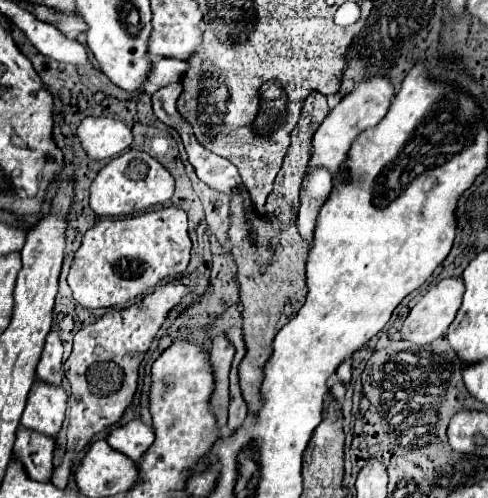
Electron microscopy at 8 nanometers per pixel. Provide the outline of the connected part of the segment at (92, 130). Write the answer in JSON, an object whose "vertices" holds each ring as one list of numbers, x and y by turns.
{"vertices":[[86,117,78,127,78,137,92,159,116,157,132,143,132,131,112,117]]}

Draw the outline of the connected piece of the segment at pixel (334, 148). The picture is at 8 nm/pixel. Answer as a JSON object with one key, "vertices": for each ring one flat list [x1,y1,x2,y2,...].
{"vertices":[[372,77,372,81,360,81,360,85,356,85,356,89,352,89,352,93,348,93,348,97,344,97,328,113,328,117,322,121,320,129,316,131,312,141,312,159,306,173,310,173,312,167,322,165,332,175,336,175,340,171,340,163,346,159,346,151,350,149,358,133,374,127,386,115,392,97,394,97,394,89,392,85,388,85,388,81,384,81,384,77]]}

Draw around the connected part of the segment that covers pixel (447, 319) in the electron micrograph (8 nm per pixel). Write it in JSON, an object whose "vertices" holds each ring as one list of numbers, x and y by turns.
{"vertices":[[458,277,442,279,408,313,402,325,404,339,426,345,446,333,454,321,464,295,464,281]]}

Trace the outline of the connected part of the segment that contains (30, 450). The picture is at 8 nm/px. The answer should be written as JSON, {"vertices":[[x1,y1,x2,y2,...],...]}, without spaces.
{"vertices":[[18,429,16,443,12,449,12,455,20,459,24,465,24,471,32,481,50,481,52,475,52,453,54,453,54,439,36,433,32,429]]}

